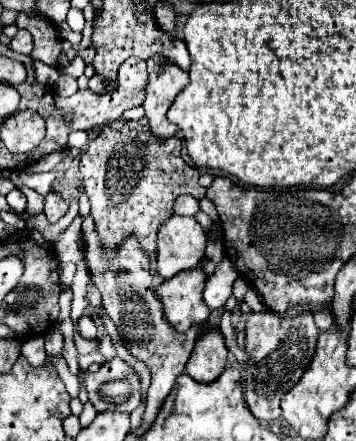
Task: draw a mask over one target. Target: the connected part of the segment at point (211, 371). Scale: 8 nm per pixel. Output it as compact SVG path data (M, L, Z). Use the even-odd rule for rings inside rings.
M211 329L205 333L205 337L201 337L201 341L197 341L185 373L199 383L211 383L223 373L227 355L229 351L225 347L223 335L217 333L217 329Z

